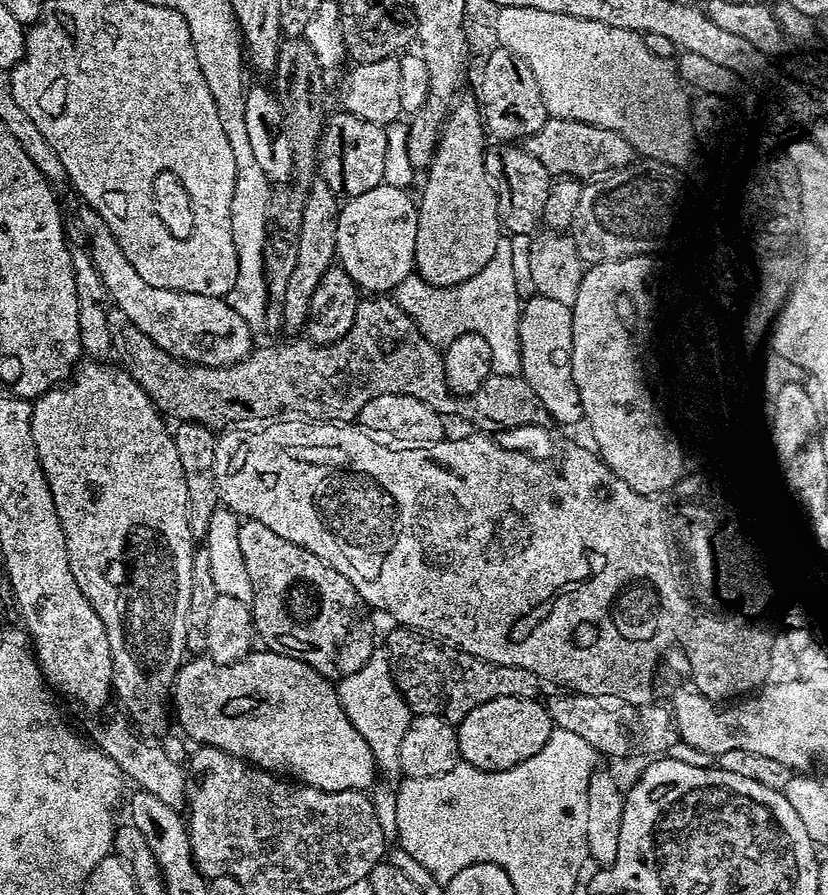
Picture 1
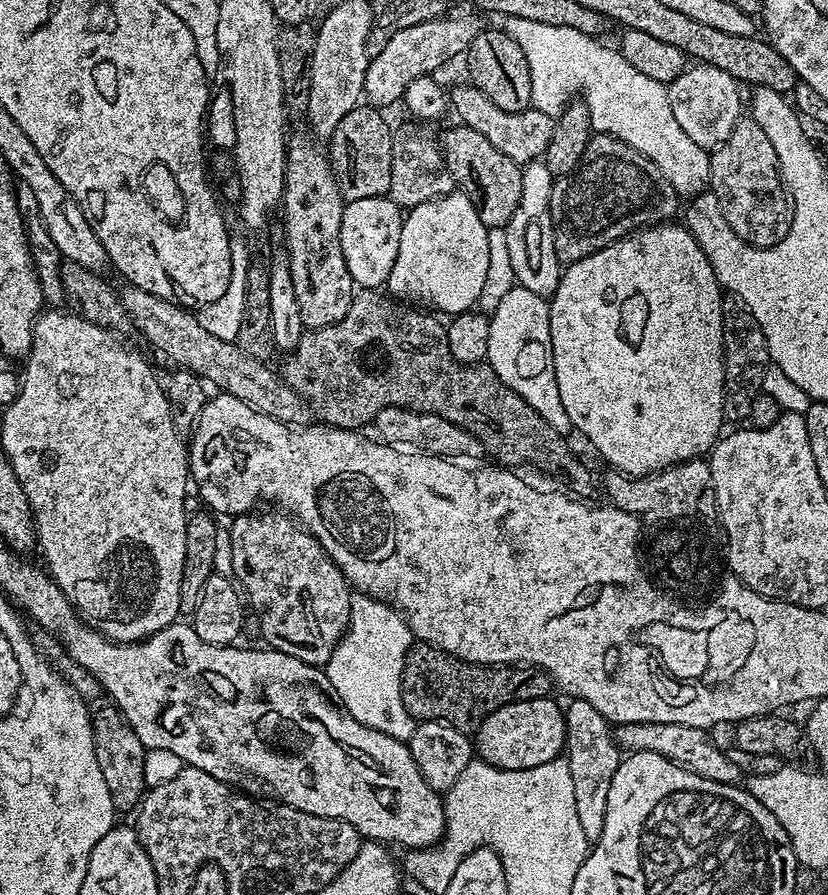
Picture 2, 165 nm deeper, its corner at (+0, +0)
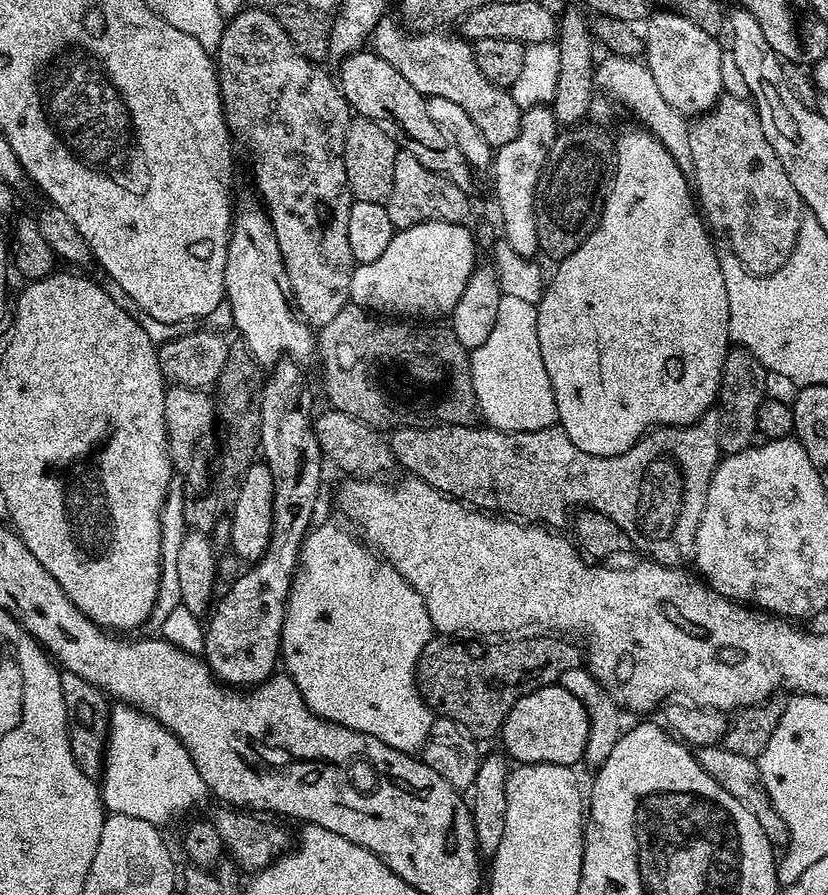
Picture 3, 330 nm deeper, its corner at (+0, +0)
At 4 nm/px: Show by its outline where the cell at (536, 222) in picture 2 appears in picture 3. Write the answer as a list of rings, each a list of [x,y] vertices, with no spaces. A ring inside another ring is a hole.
[[[551,107],[525,108],[520,114],[520,129],[516,137],[494,152],[490,175],[496,183],[496,200],[500,203],[502,238],[522,256],[532,258],[540,252],[536,229],[536,187],[557,131],[558,123]]]

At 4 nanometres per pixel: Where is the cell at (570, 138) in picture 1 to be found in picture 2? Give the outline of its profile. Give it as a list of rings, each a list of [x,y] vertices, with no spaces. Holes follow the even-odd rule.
[[[464,82],[461,88],[451,89],[450,108],[456,111],[456,120],[465,124],[470,130],[478,130],[482,138],[506,154],[515,164],[521,166],[529,164],[531,160],[538,160],[543,157],[551,142],[551,134],[554,125],[554,118],[550,114],[542,114],[542,110],[528,107],[524,112],[507,112],[502,106],[494,106],[482,90],[478,90],[470,82]]]

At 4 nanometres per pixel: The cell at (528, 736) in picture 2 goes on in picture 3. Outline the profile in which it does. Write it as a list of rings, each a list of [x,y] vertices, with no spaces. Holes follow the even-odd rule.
[[[551,684],[534,690],[518,702],[506,714],[499,730],[498,740],[504,743],[503,751],[517,765],[521,764],[567,764],[576,766],[584,760],[588,741],[588,711],[560,684]]]

